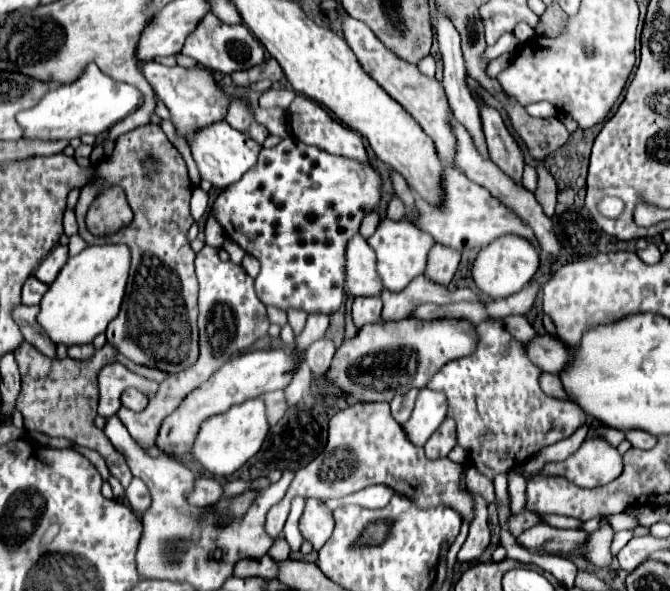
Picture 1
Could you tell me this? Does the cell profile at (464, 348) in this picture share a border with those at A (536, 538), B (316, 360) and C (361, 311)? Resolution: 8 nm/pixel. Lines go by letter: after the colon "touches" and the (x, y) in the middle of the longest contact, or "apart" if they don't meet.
A: apart
B: touches (330, 363)
C: touches (369, 323)

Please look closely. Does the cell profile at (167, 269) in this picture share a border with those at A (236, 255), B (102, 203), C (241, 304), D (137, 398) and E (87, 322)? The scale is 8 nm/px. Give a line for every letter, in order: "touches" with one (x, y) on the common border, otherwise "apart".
A: apart
B: touches (120, 227)
C: touches (196, 320)
D: apart
E: touches (128, 273)

